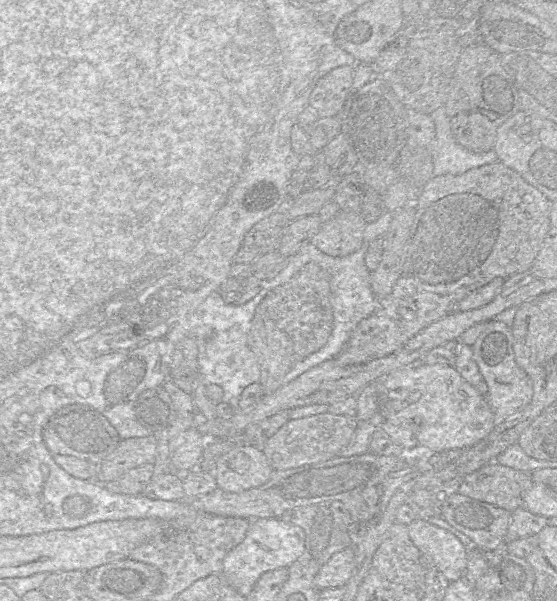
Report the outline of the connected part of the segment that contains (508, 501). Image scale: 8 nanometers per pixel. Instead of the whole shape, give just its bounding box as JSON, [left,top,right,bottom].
[457,462,531,513]

